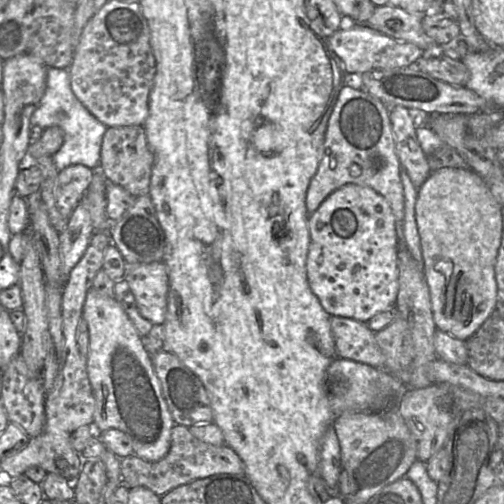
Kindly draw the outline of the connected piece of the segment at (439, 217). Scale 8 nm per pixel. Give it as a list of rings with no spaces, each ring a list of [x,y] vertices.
[[[442,168],[432,172],[418,189],[416,222],[437,330],[459,340],[471,337],[493,311],[498,297],[495,261],[502,235],[502,207],[481,176],[467,168]]]

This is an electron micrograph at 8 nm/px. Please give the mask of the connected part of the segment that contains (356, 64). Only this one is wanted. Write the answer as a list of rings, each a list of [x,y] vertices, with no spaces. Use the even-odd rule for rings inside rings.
[[[344,22],[339,30],[327,38],[327,42],[341,64],[342,71],[352,77],[374,69],[390,70],[406,67],[426,54],[415,44],[394,39],[359,23]]]

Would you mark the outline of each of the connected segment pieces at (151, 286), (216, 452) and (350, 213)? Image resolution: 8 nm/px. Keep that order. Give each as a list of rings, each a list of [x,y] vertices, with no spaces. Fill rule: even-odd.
[[[125,263],[124,279],[135,297],[140,314],[152,324],[163,324],[169,289],[168,269],[165,263]]]
[[[175,424],[171,431],[171,446],[167,455],[159,461],[148,462],[137,455],[132,454],[120,460],[122,484],[129,489],[134,487],[145,487],[151,490],[156,495],[163,496],[174,488],[188,484],[192,481],[206,478],[217,474],[234,474],[244,475],[244,464],[236,452],[227,445],[215,446],[203,442],[194,437],[188,427]]]
[[[343,186],[309,216],[309,233],[307,279],[329,315],[368,323],[376,314],[396,309],[398,239],[392,209],[382,195],[367,186]]]

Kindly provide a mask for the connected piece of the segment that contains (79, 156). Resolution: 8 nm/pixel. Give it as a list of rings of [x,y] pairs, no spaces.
[[[48,68],[47,88],[31,117],[31,125],[38,125],[44,130],[58,126],[63,130],[64,142],[52,156],[58,171],[74,164],[85,165],[91,169],[100,168],[101,147],[107,126],[97,120],[76,98],[71,89],[68,69]]]

